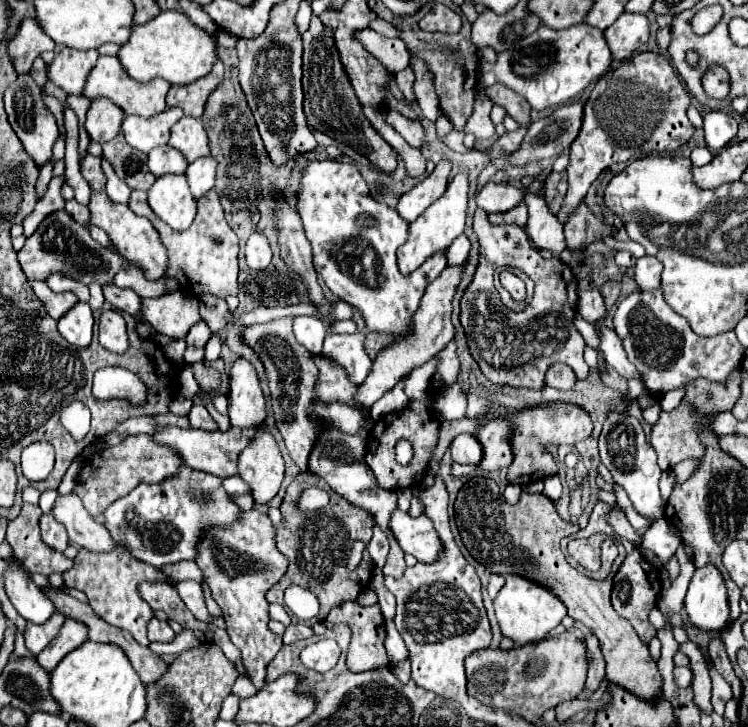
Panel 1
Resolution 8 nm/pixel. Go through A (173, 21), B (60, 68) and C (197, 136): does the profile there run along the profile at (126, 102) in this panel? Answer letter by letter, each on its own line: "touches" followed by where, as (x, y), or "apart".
A: touches (138, 81)
B: touches (88, 75)
C: apart

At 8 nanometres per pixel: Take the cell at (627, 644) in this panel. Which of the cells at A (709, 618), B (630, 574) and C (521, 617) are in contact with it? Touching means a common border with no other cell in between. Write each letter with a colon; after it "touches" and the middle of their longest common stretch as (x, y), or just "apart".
A: apart
B: touches (623, 617)
C: touches (543, 587)

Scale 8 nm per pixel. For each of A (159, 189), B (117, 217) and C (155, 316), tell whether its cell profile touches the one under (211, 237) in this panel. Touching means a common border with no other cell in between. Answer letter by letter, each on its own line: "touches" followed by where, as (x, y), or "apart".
A: touches (164, 221)
B: touches (156, 232)
C: touches (187, 294)

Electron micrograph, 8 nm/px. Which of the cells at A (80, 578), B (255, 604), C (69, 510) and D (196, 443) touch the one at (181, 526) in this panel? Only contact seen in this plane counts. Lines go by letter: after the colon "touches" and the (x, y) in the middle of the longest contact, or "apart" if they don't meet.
A: touches (137, 558)
B: touches (211, 526)
C: touches (108, 532)
D: touches (202, 471)

